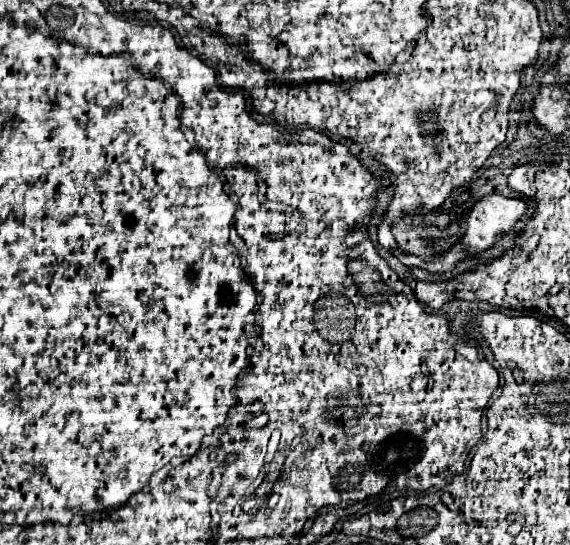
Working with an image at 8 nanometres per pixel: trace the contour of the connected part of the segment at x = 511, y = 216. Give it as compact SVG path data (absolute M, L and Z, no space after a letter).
M491 194L491 196L481 198L479 202L473 204L473 208L467 214L465 236L459 238L449 250L439 252L439 254L433 254L433 258L427 260L427 270L429 272L445 272L445 270L451 270L455 262L459 262L459 260L463 260L467 256L467 252L469 254L475 254L475 252L481 252L481 250L491 248L501 234L507 234L507 232L511 232L515 228L515 222L521 218L523 212L525 212L525 202L519 200L519 198L503 196L503 194Z

